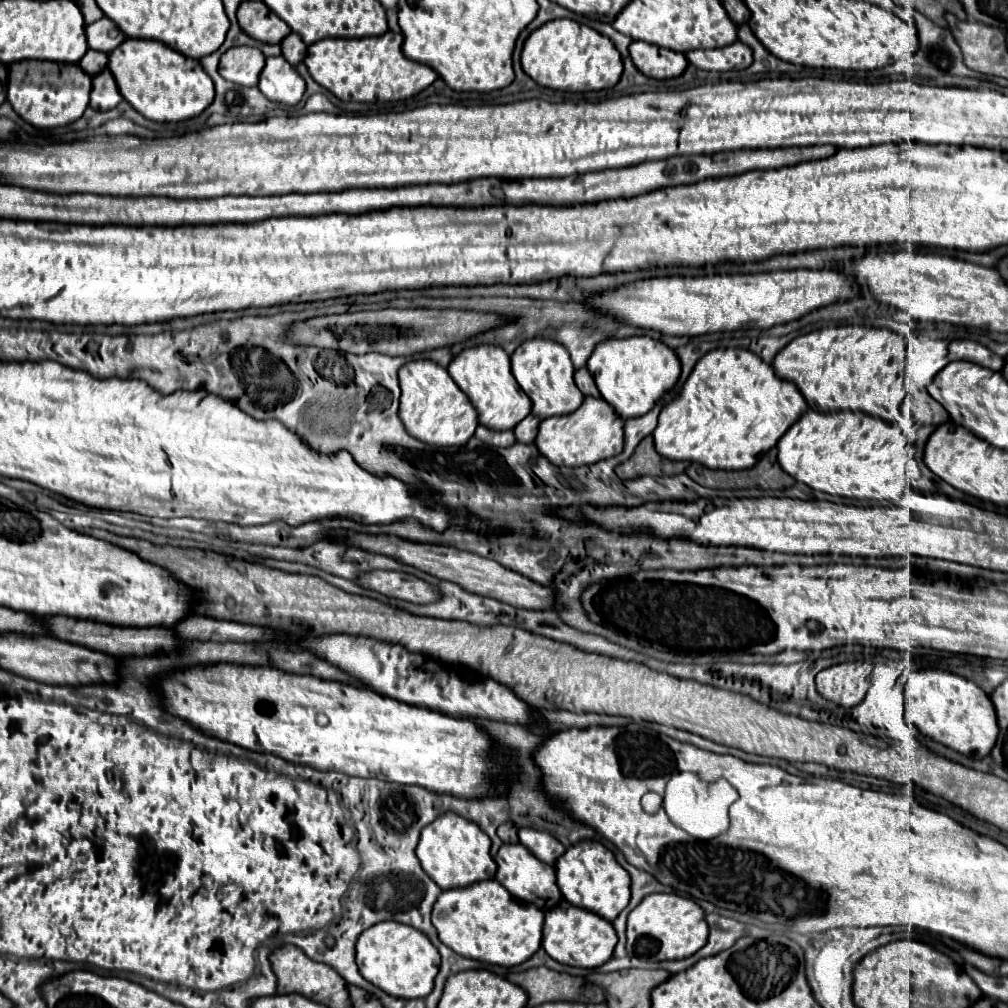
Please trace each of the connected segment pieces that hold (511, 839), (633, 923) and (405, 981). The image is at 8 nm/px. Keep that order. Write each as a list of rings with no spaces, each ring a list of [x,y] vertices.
[[[504,823],[498,827],[498,837],[504,841],[504,843],[516,843],[518,841],[518,829],[516,825],[512,823]]]
[[[652,893],[644,897],[636,909],[630,911],[626,937],[626,951],[630,957],[652,963],[684,959],[704,947],[708,937],[708,925],[704,919],[704,909],[696,901],[680,897],[676,893]]]
[[[384,921],[372,925],[372,929],[366,929],[358,937],[356,963],[360,973],[384,993],[402,999],[424,999],[434,987],[434,977],[440,967],[440,953],[422,931],[396,921]]]

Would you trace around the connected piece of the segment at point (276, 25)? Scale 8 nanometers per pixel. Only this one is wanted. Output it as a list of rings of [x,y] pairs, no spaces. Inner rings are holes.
[[[244,1],[238,7],[238,23],[252,39],[270,45],[280,43],[286,35],[292,33],[292,29],[282,19],[278,19],[262,1]]]

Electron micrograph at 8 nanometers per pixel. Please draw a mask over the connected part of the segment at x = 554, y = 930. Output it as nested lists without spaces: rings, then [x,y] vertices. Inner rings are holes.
[[[560,901],[544,917],[542,947],[558,963],[574,965],[574,967],[598,967],[612,957],[614,945],[616,945],[616,931],[610,921],[598,917],[592,911],[574,907],[568,901]]]

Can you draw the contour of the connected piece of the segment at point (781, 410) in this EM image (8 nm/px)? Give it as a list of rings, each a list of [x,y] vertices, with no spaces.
[[[712,349],[694,367],[676,399],[664,405],[658,427],[654,429],[654,445],[660,455],[674,461],[698,461],[710,469],[750,469],[760,455],[772,449],[778,439],[798,421],[808,409],[798,387],[780,379],[772,365],[764,363],[758,355],[746,349]]]

